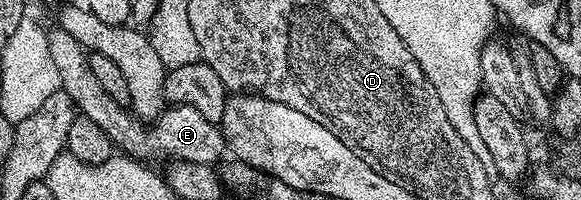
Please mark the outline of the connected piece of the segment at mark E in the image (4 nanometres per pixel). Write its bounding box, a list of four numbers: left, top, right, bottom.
[47,27,225,166]

